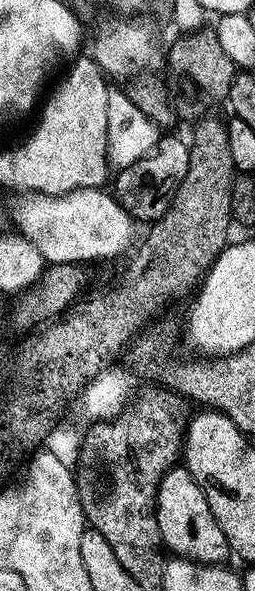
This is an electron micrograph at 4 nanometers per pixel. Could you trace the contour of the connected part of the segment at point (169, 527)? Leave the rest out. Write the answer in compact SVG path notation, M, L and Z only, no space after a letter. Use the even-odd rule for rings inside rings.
M171 468L162 478L158 486L156 513L160 543L173 557L193 560L196 564L223 565L227 561L224 559L230 556L230 549L226 542L226 534L222 534L222 526L214 522L214 514L210 514L206 494L202 494L198 482L194 482L187 468Z

